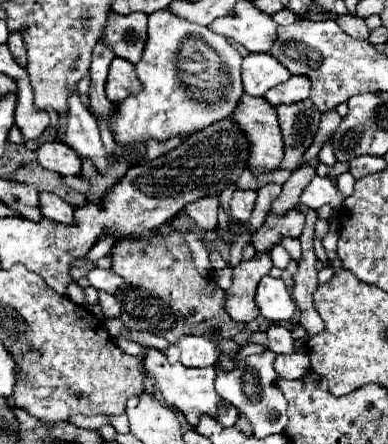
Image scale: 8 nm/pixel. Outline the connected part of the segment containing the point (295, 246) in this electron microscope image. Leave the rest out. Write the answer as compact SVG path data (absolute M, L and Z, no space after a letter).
M285 235L285 237L281 237L279 243L289 251L293 261L301 261L301 241L299 241L299 237L287 237Z

